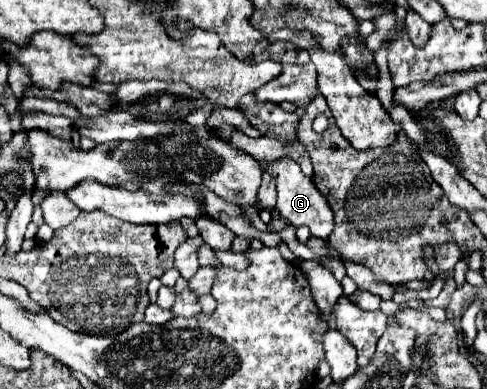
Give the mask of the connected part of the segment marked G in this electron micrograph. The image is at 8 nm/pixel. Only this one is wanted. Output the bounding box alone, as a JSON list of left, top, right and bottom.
[261,156,335,240]

